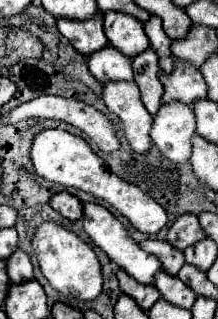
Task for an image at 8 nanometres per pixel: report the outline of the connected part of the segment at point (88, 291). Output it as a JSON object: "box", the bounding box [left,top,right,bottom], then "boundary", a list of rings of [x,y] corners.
{"box":[33,221,103,301],"boundary":[[[47,221],[37,227],[35,237],[33,237],[33,249],[39,259],[41,273],[45,275],[45,279],[51,283],[51,287],[55,291],[59,291],[61,295],[77,297],[81,301],[93,301],[99,297],[101,287],[103,287],[99,259],[97,259],[95,251],[83,239],[79,239],[75,233],[67,231],[65,227],[57,225],[53,221]]]}

